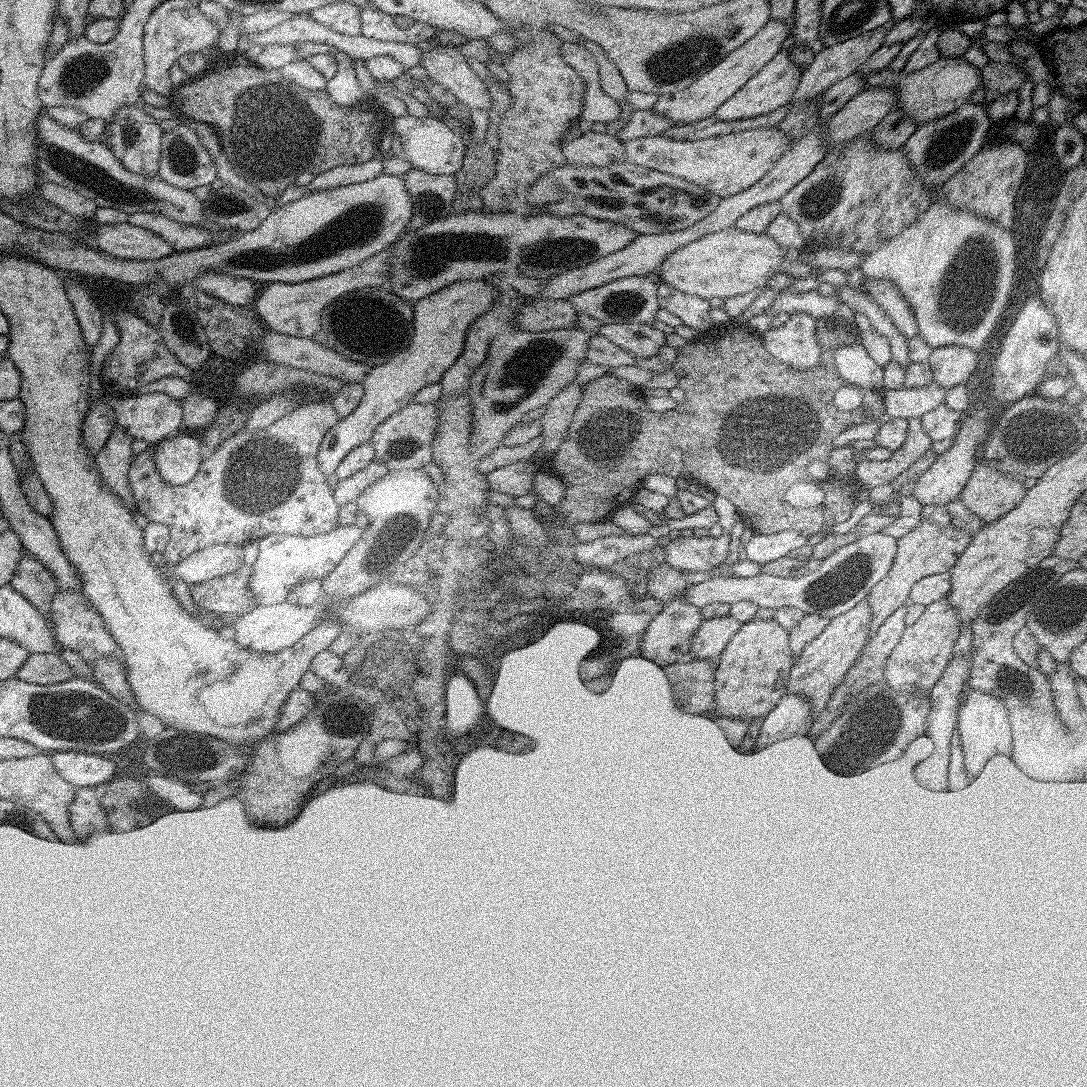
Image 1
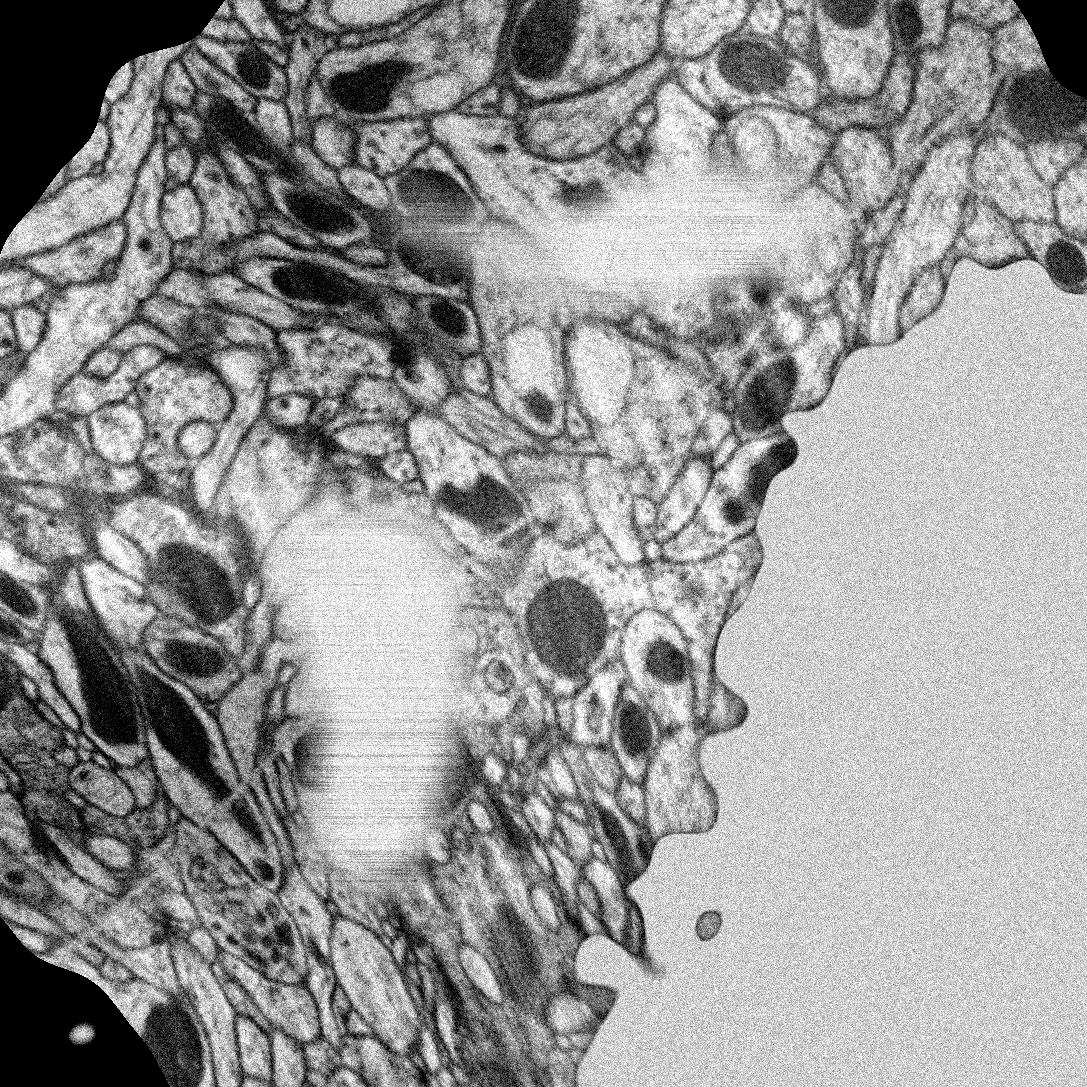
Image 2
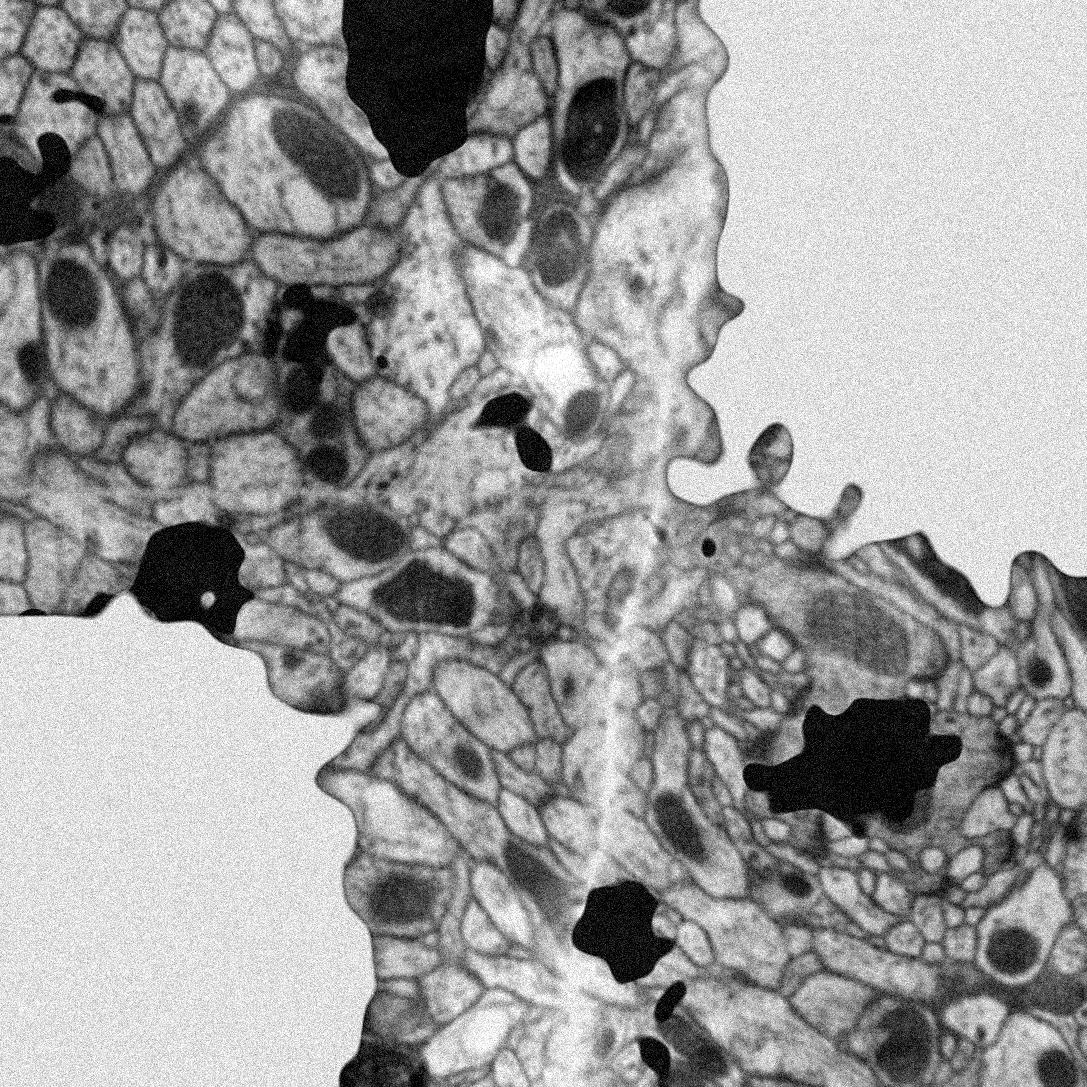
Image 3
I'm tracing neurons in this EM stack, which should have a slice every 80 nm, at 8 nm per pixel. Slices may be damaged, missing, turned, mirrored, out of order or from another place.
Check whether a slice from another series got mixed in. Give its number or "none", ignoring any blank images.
none

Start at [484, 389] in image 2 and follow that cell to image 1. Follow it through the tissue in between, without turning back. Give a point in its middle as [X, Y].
[296, 706]

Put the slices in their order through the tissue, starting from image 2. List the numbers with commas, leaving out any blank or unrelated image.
2, 3, 1

